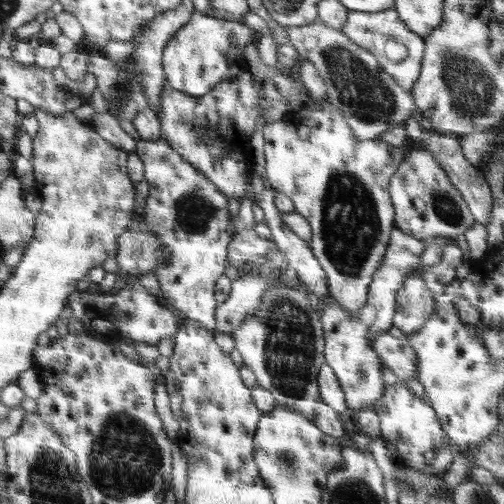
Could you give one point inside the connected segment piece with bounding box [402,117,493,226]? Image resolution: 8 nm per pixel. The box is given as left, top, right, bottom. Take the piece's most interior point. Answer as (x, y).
(476, 192)

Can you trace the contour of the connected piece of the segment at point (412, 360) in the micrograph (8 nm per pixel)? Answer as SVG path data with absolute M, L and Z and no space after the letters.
M389 333L380 334L372 342L372 348L381 359L382 364L395 372L400 381L415 378L418 359L405 337L397 339L390 336Z

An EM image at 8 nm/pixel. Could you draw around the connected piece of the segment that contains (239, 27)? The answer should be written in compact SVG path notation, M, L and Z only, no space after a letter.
M195 10L190 20L172 35L163 50L163 72L173 89L199 97L216 85L235 80L244 67L244 46L255 31L240 21L208 16Z

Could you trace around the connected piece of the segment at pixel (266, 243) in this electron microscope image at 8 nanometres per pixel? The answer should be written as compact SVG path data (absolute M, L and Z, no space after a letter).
M239 229L229 242L227 262L238 268L242 262L254 262L258 257L276 251L278 248L271 238L260 238L254 229Z

